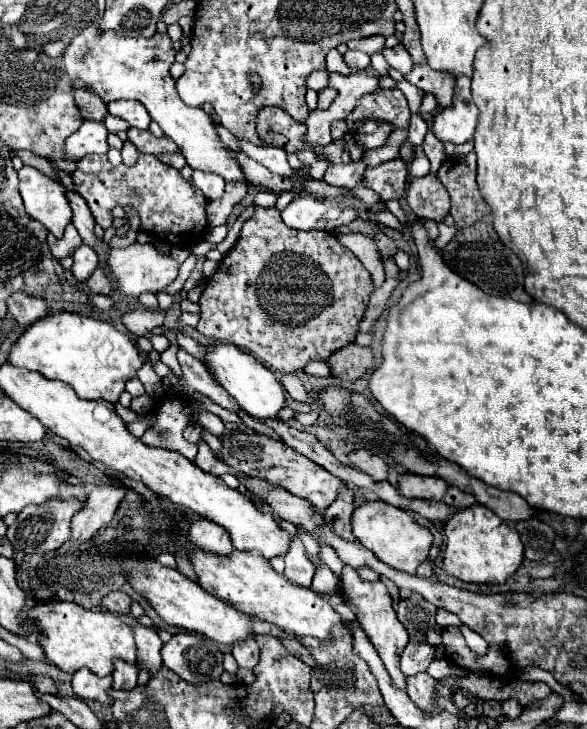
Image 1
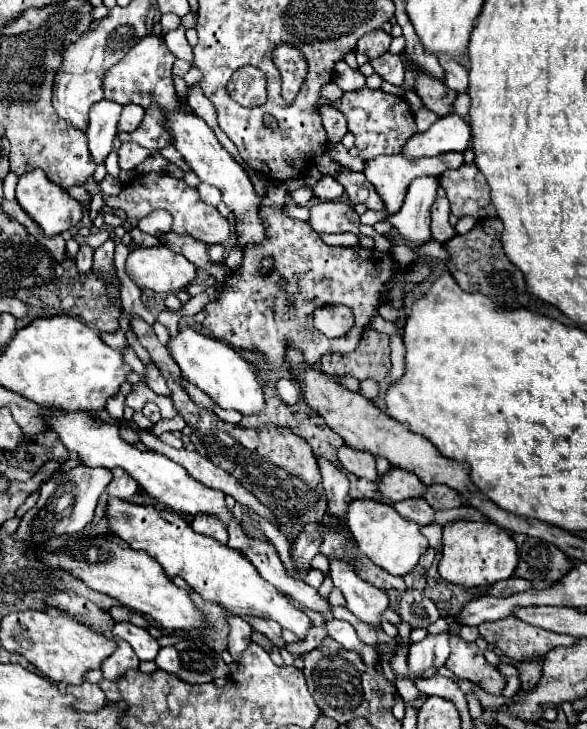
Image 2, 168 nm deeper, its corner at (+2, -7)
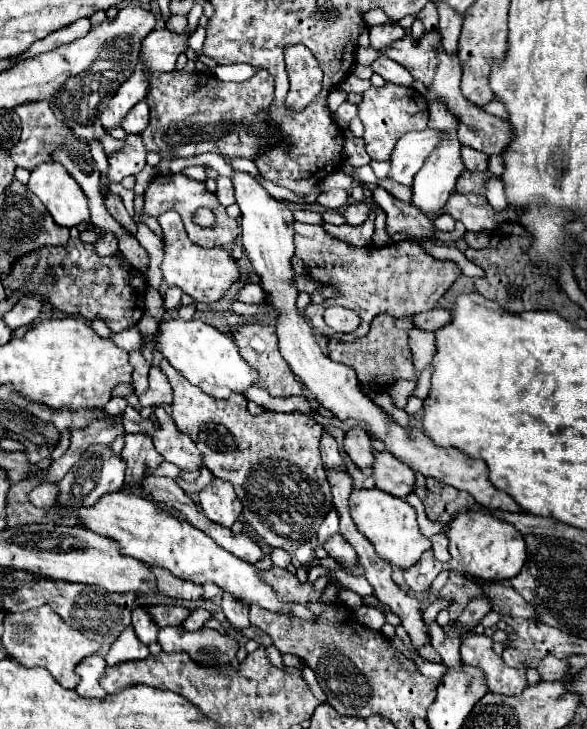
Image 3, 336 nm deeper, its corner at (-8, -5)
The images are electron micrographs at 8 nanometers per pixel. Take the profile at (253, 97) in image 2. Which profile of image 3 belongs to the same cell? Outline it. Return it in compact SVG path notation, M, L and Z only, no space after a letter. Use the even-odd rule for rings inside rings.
M257 68L257 74L241 84L235 82L221 82L213 74L203 72L185 72L175 70L167 74L155 74L151 78L151 90L147 94L147 102L151 111L149 125L141 138L145 142L145 148L151 152L157 152L161 158L187 158L203 152L221 152L223 156L243 156L243 158L255 158L257 152L261 152L267 144L273 144L277 138L269 130L263 120L259 120L259 112L267 110L273 102L273 88L275 82L271 80L271 74L265 68Z

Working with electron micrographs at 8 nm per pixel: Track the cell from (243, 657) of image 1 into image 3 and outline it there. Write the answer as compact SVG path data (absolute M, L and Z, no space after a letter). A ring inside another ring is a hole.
M223 594L221 608L223 608L227 620L231 622L231 626L237 632L241 632L243 628L249 628L251 626L251 622L249 622L249 606L245 606L239 600L231 598L231 594Z

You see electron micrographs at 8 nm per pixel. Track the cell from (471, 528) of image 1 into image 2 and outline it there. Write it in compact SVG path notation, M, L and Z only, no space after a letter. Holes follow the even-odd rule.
M447 522L443 526L443 548L439 560L439 574L447 582L473 588L491 586L499 580L511 578L517 568L517 546L511 534L493 522Z

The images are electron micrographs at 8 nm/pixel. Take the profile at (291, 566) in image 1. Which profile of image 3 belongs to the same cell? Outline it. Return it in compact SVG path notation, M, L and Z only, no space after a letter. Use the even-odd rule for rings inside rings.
M331 510L327 514L327 518L323 520L323 524L319 526L319 532L317 532L317 546L325 544L325 540L329 540L333 534L339 532L339 516L335 510Z

